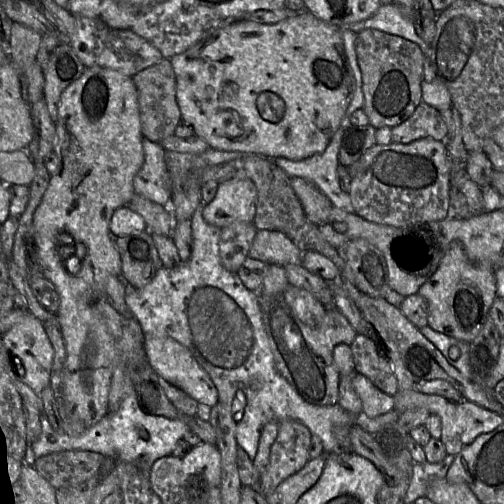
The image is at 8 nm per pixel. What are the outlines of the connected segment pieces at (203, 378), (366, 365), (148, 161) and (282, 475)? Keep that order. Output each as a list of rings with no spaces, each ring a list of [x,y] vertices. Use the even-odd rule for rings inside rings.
[[[144,335],[143,347],[153,370],[170,384],[181,389],[198,403],[214,407],[218,391],[207,372],[198,364],[190,350],[172,338]]]
[[[359,334],[349,346],[357,373],[366,376],[382,392],[394,396],[399,390],[397,377],[376,343]]]
[[[143,137],[144,162],[133,179],[135,193],[162,206],[170,204],[168,173],[164,162],[165,150]]]
[[[288,419],[279,422],[278,434],[258,488],[265,497],[307,464],[311,438],[310,430],[300,421]]]

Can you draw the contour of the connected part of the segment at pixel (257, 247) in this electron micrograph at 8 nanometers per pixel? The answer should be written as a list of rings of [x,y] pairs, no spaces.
[[[258,230],[248,257],[257,259],[267,265],[300,263],[302,251],[285,234],[278,231]]]

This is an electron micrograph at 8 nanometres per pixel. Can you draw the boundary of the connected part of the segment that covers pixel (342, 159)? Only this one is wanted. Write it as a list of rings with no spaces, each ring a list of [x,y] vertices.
[[[371,125],[366,126],[350,126],[341,138],[338,161],[340,165],[349,167],[372,146],[375,141],[376,129]]]

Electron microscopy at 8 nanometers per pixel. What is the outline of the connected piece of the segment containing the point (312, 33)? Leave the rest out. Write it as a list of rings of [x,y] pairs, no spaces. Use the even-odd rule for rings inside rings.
[[[303,11],[275,24],[242,20],[214,31],[186,51],[168,59],[175,75],[175,97],[182,122],[191,126],[194,135],[204,140],[209,149],[255,154],[266,158],[285,158],[292,161],[299,161],[324,151],[338,129],[355,90],[353,74],[345,55],[343,30],[319,20],[308,11]]]

